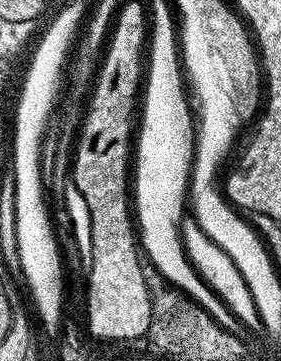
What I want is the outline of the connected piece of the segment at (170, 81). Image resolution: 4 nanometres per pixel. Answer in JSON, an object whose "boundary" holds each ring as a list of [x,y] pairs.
{"boundary":[[[159,19],[159,39],[152,39],[150,47],[155,50],[155,67],[149,65],[145,72],[145,90],[141,95],[143,120],[139,127],[137,123],[137,142],[133,147],[133,211],[137,216],[137,235],[141,240],[142,250],[171,282],[172,287],[179,288],[184,295],[200,303],[213,317],[213,321],[217,321],[217,325],[242,336],[245,331],[242,321],[211,290],[210,283],[195,270],[195,264],[187,258],[187,249],[183,246],[183,203],[185,207],[195,158],[197,127],[193,122],[189,91],[185,86],[185,71],[181,66],[181,51],[177,46],[175,19],[169,23],[167,19]]]}

